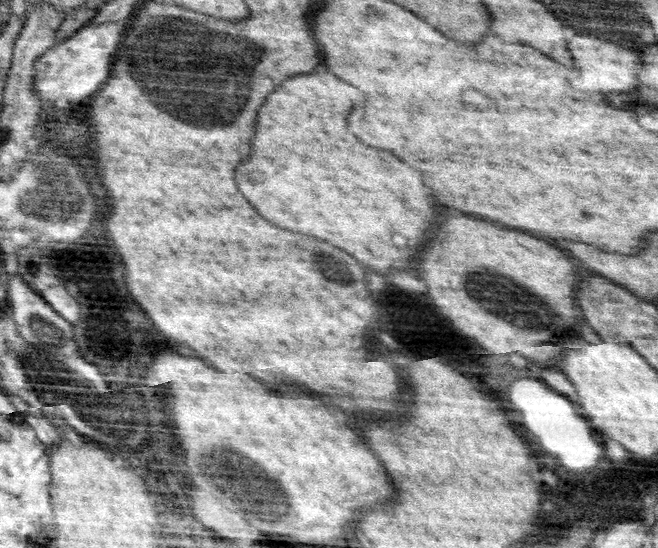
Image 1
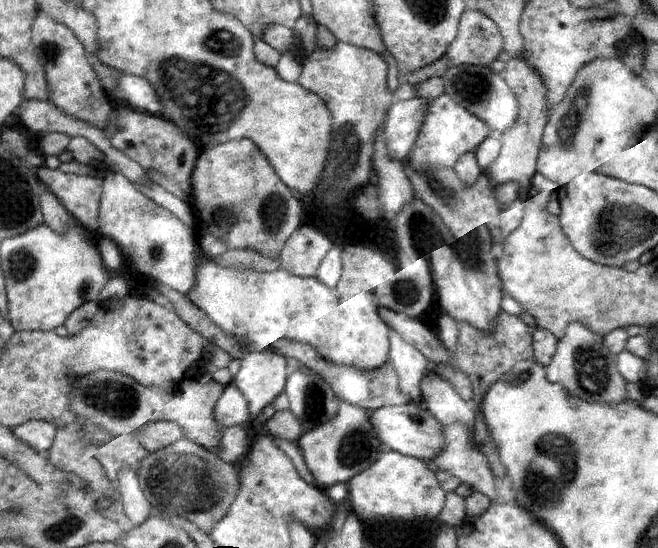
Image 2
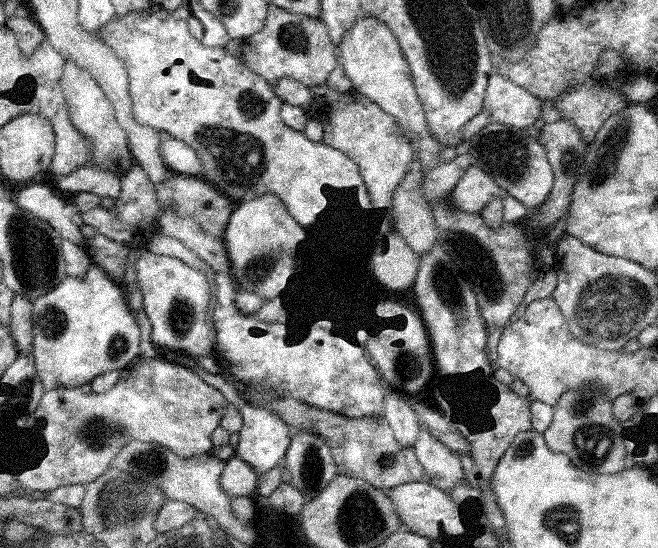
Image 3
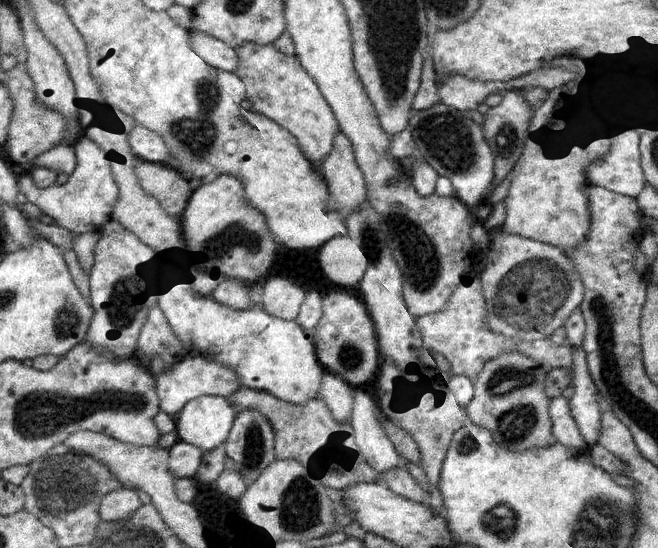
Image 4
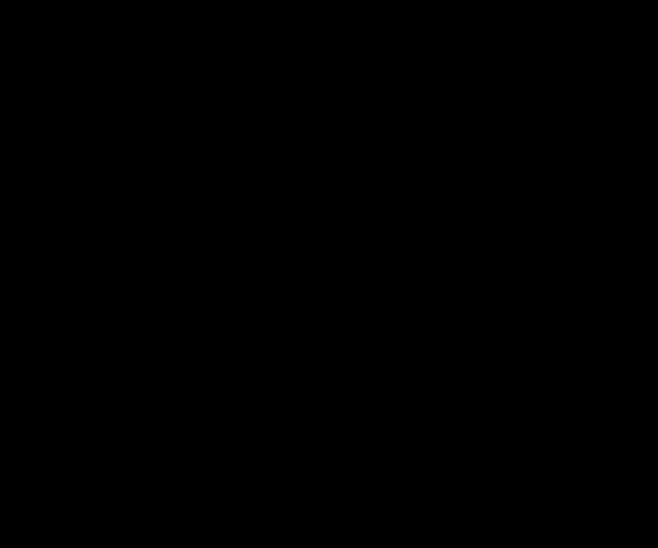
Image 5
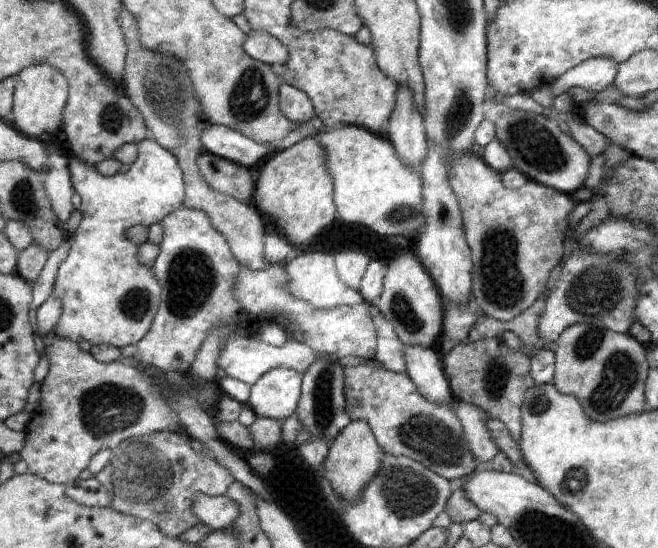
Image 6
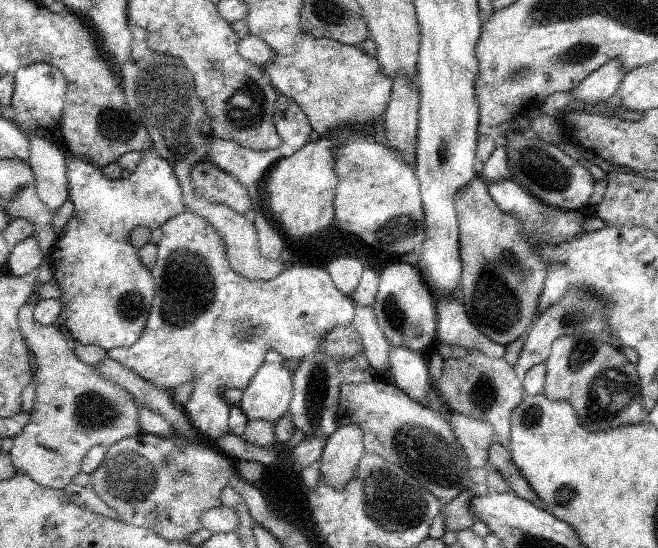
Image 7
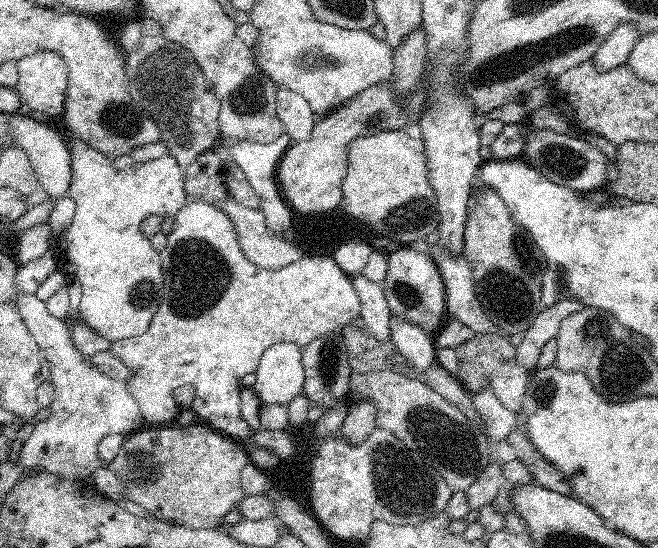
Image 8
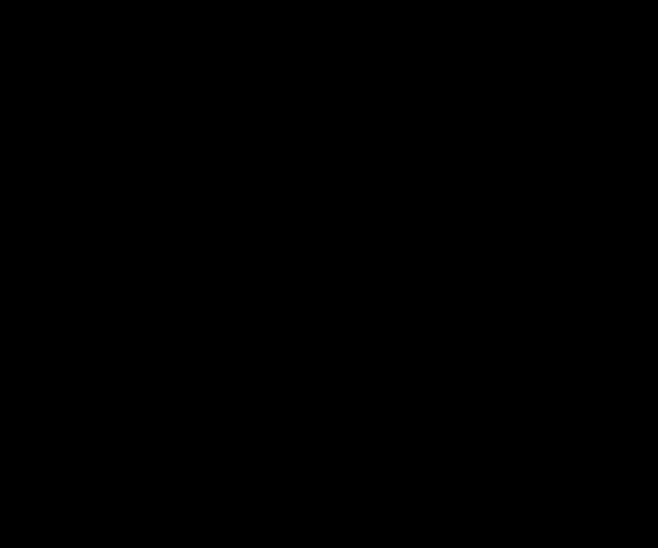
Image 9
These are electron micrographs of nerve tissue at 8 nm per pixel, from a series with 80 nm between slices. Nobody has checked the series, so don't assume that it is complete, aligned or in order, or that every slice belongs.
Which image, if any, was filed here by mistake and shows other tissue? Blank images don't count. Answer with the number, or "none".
1

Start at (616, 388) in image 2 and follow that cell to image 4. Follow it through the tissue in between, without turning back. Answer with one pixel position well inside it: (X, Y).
(509, 400)

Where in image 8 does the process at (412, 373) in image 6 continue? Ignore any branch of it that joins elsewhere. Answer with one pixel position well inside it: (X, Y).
(414, 343)

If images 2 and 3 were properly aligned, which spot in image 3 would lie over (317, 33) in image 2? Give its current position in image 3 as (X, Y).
(341, 95)

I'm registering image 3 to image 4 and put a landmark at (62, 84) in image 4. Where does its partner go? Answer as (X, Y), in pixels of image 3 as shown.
(106, 101)

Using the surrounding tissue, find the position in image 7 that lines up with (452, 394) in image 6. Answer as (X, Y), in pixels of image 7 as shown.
(442, 409)

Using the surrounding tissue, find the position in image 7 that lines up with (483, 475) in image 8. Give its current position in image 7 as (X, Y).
(471, 491)

